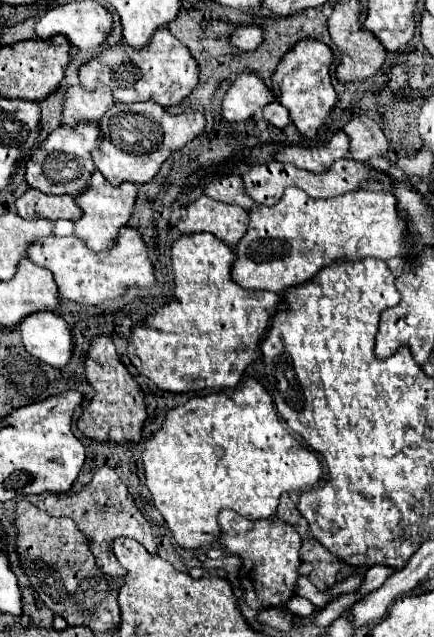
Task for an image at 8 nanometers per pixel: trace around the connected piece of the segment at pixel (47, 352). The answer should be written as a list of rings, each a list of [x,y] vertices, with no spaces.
[[[39,311],[19,323],[25,349],[51,367],[63,367],[71,361],[73,337],[67,321],[53,311]]]

